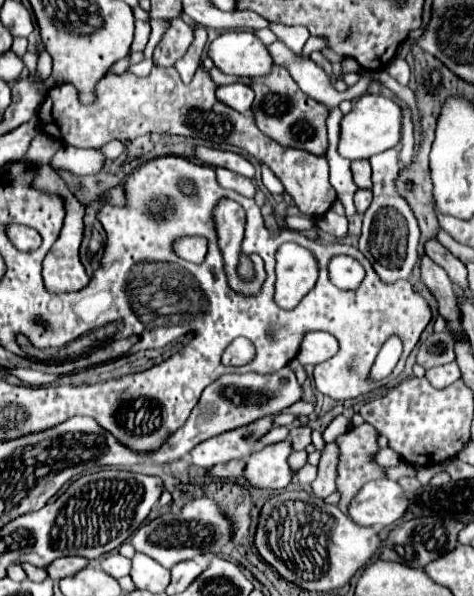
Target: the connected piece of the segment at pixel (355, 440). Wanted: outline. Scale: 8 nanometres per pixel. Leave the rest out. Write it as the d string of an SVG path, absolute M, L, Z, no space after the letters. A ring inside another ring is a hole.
M371 424L351 428L337 438L337 444L341 446L337 490L341 492L339 510L343 514L347 514L349 502L357 496L363 484L367 484L369 480L385 478L385 468L373 460L379 452L377 438L379 432Z

